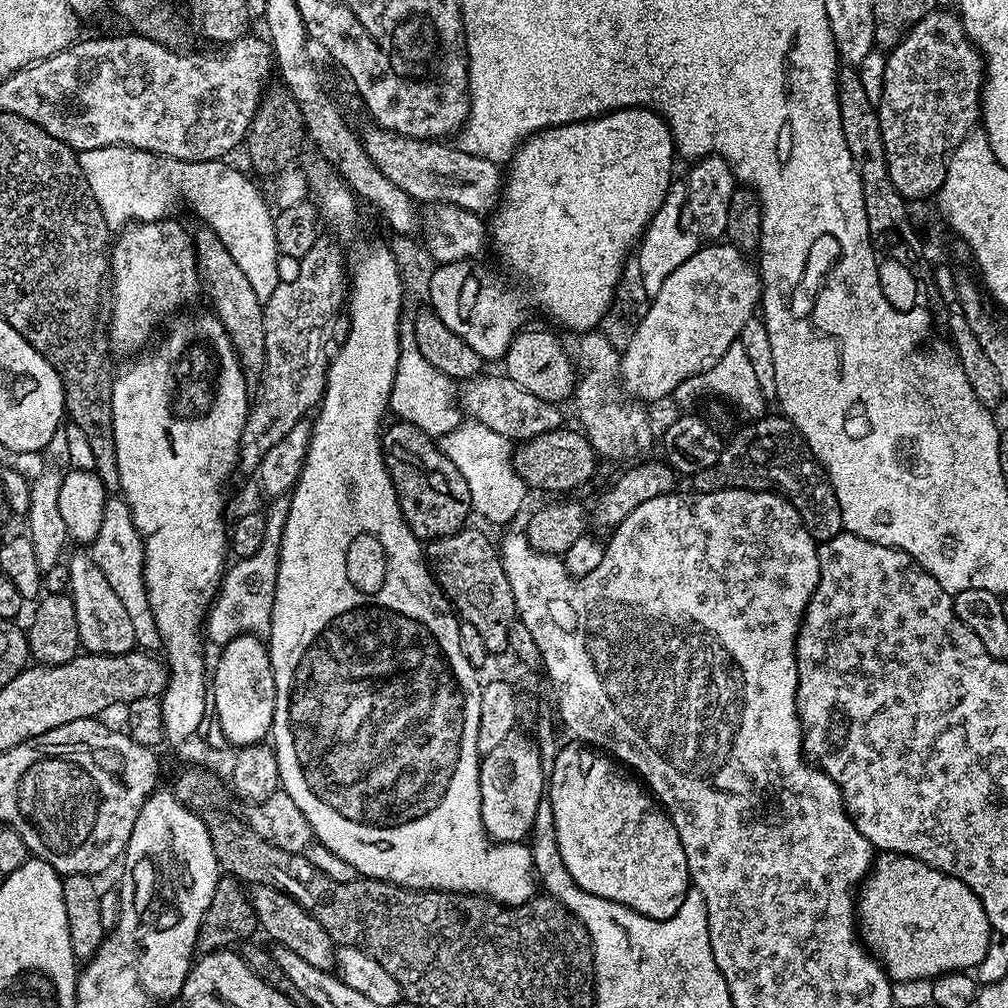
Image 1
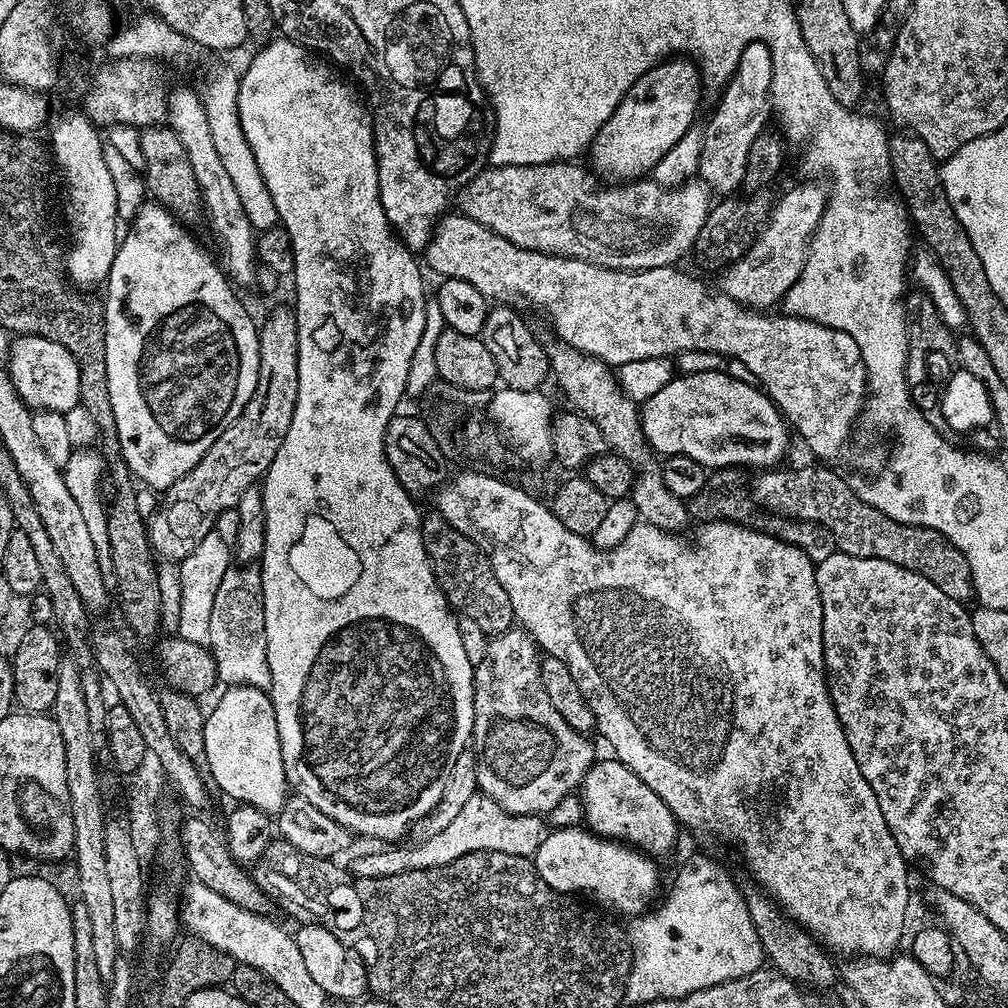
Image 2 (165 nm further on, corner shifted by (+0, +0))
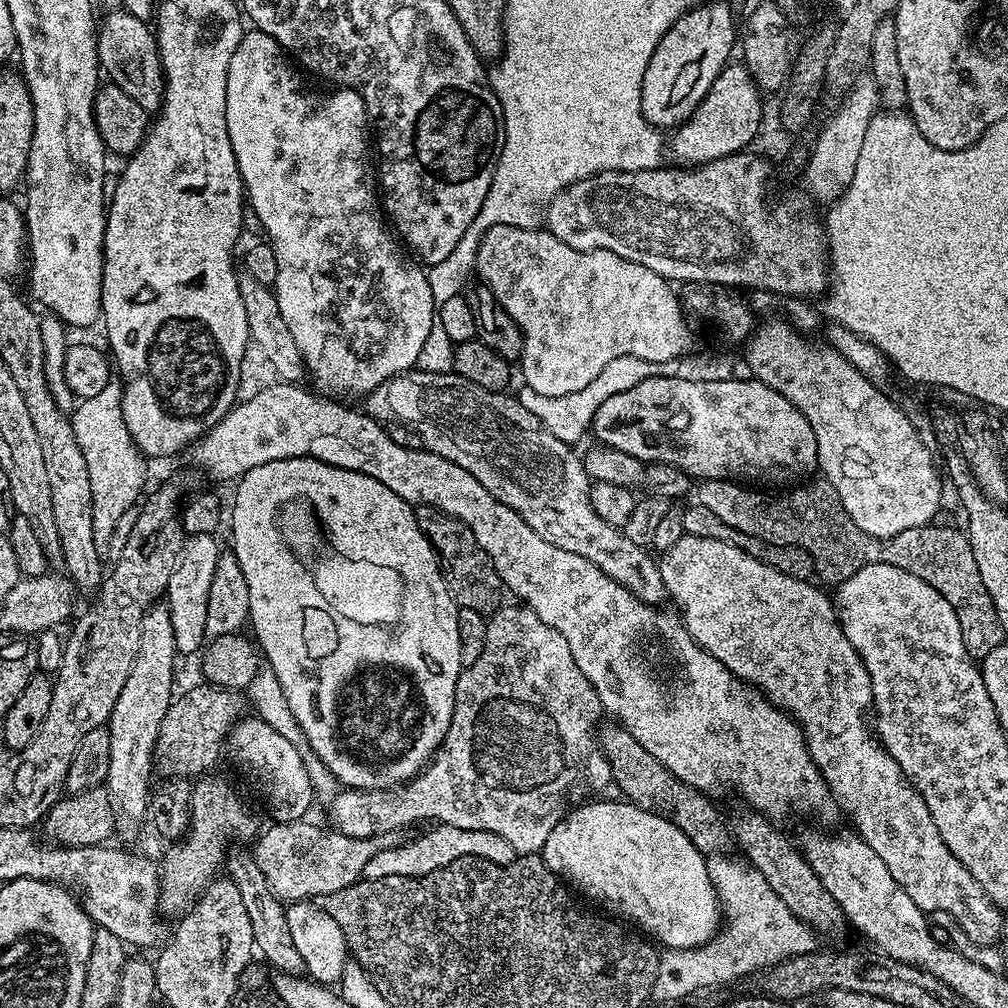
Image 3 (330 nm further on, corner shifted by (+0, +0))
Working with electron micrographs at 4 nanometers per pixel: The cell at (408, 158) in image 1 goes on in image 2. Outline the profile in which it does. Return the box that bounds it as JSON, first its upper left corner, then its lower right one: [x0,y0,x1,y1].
[459,162,710,272]

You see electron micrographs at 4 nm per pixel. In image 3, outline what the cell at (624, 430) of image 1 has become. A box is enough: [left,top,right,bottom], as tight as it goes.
[658,534,1006,945]

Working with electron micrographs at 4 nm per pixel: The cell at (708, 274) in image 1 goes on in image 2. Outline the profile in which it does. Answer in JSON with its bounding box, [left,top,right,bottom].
[719,184,825,310]

